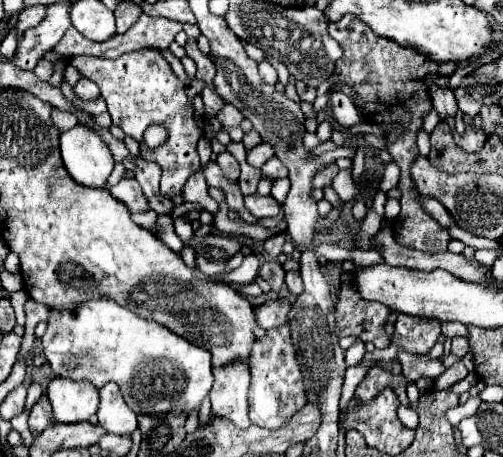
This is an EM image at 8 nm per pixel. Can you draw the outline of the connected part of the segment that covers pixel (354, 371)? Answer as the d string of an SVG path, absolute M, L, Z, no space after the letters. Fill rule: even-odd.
M374 361L370 365L366 365L363 362L349 367L346 369L342 393L340 398L340 411L344 411L349 401L353 398L355 389L358 384L364 379L367 371L374 366Z

